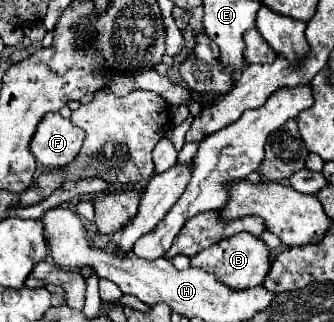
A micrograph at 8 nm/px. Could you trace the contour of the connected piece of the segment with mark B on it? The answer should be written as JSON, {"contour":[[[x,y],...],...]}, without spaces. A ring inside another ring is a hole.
{"contour":[[[243,232],[243,234],[235,234],[227,240],[221,240],[215,246],[195,254],[191,258],[191,266],[215,274],[223,284],[227,284],[235,290],[243,290],[243,288],[253,288],[253,286],[263,284],[263,280],[267,278],[267,272],[271,268],[269,258],[271,258],[271,254],[269,254],[267,244],[261,238]]]}

